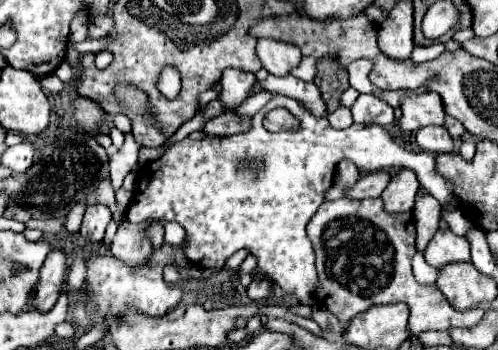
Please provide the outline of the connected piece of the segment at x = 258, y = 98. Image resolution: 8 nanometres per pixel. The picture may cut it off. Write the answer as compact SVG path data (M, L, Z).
M258 93L258 95L252 95L248 97L240 109L238 109L238 115L254 115L256 111L260 111L260 107L264 107L264 103L270 99L268 93Z

